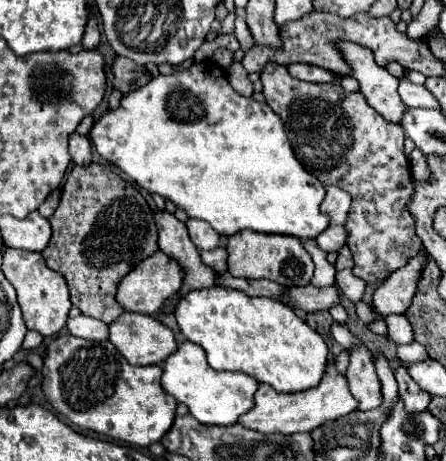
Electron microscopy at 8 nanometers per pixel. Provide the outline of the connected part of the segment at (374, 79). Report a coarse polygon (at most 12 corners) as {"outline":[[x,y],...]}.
{"outline":[[340,43],[360,91],[398,125],[406,105],[398,79],[366,47]]}

